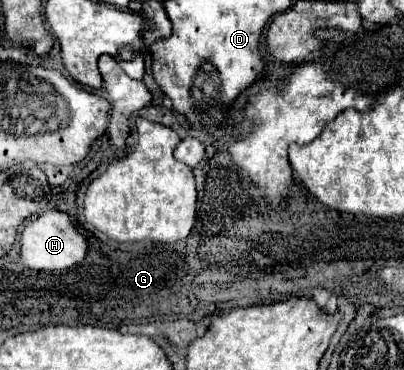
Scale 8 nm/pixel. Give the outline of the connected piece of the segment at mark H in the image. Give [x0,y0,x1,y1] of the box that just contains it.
[20,211,88,271]

